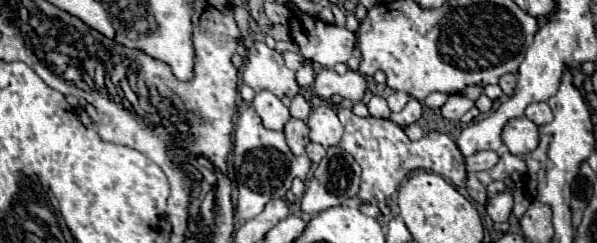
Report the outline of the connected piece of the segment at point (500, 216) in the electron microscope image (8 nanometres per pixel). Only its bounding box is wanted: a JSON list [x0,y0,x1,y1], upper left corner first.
[487,191,513,223]

